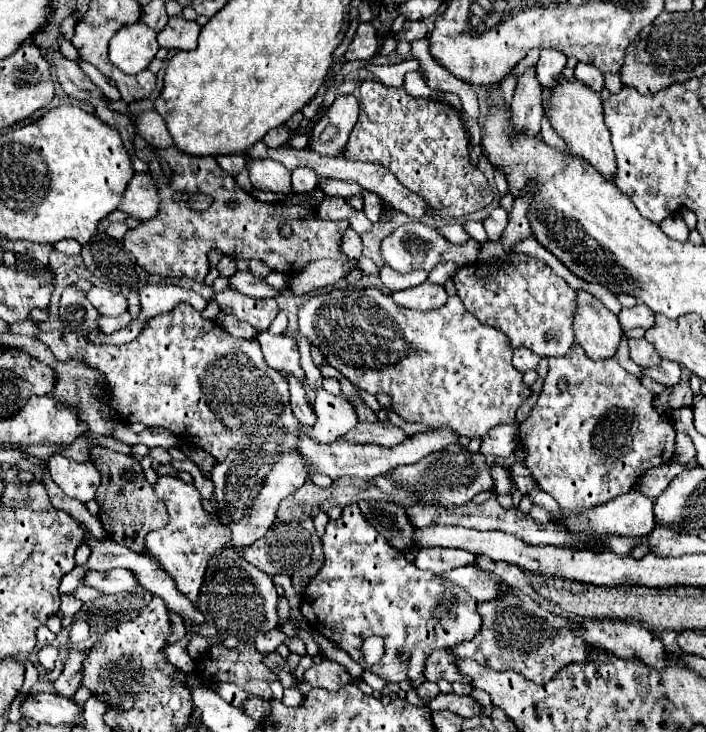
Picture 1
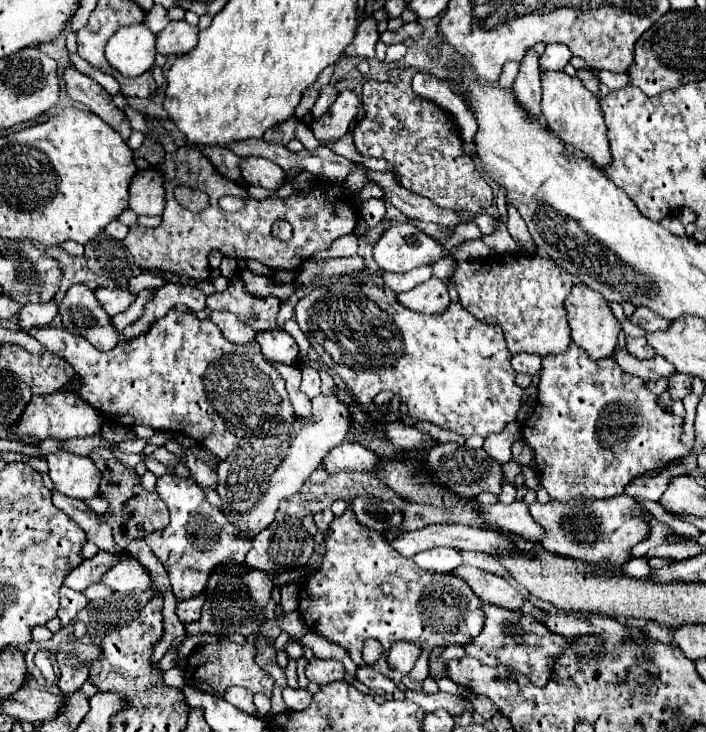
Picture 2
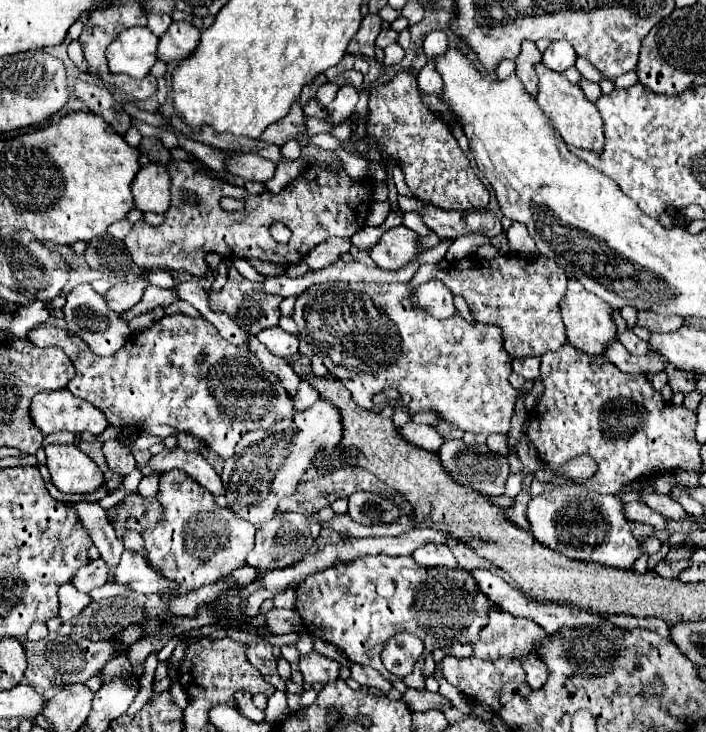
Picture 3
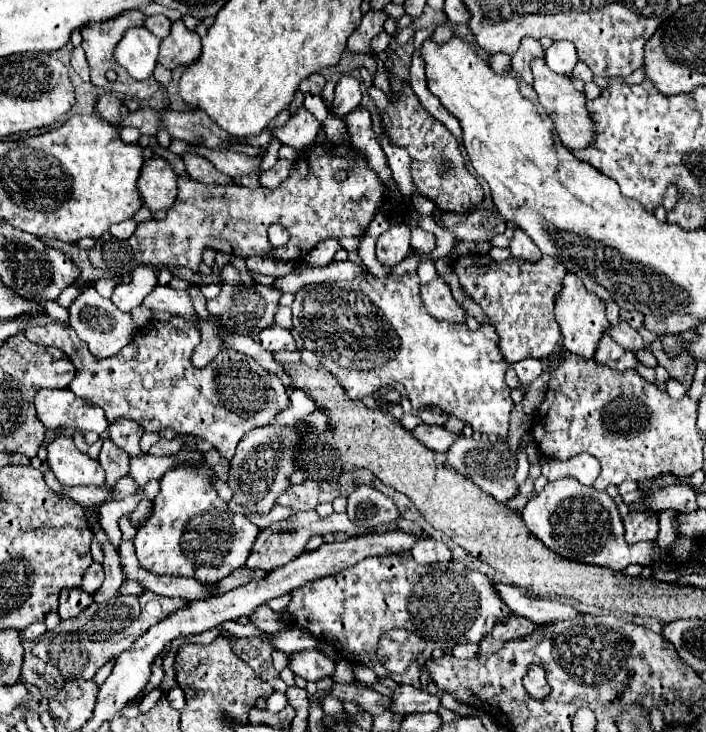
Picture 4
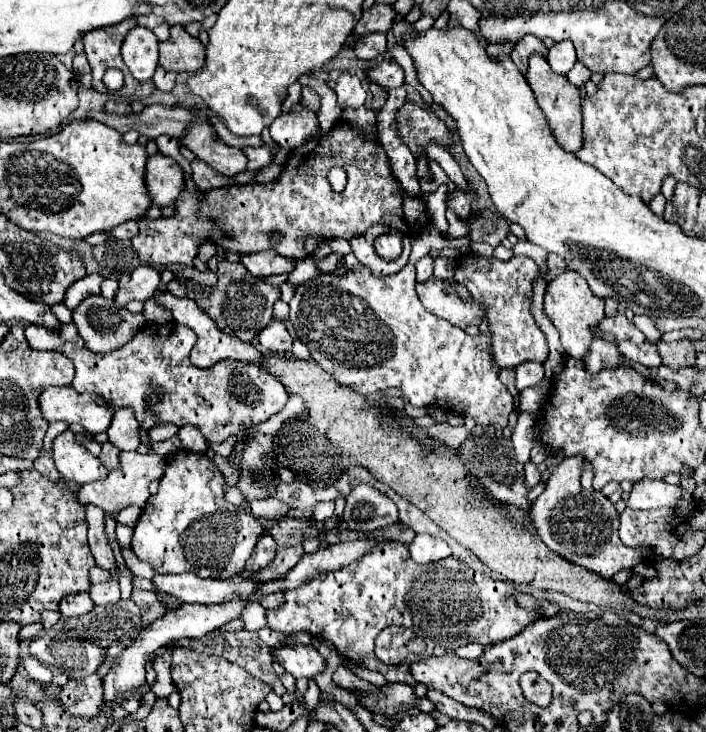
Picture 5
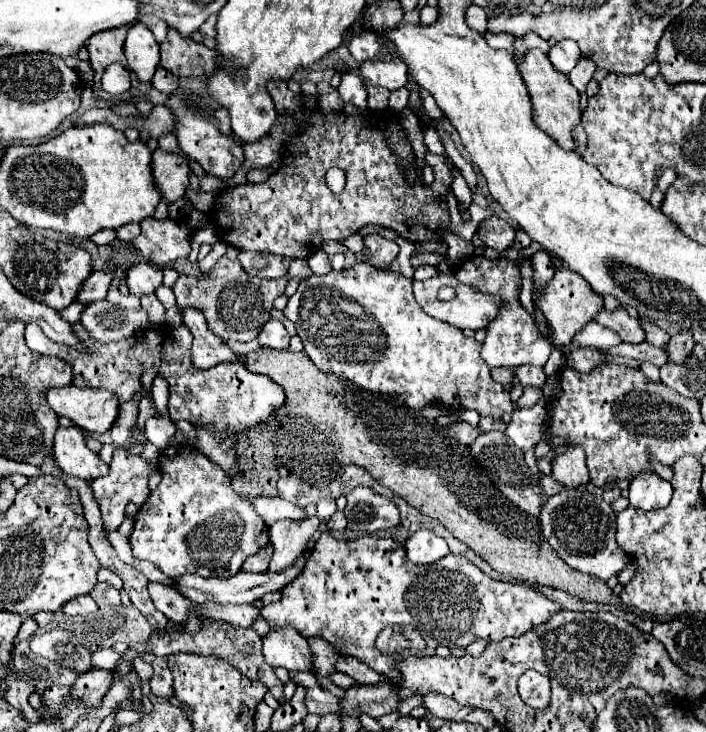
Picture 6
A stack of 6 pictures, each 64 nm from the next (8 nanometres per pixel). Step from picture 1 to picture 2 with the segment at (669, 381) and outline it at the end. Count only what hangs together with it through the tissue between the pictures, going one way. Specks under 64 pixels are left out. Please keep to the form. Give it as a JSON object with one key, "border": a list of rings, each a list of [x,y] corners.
{"border":[[[616,350],[614,358],[626,372],[636,374],[642,380],[658,380],[658,378],[670,380],[676,374],[676,368],[668,364],[668,360],[664,360],[662,356],[656,356],[652,360],[636,360],[626,350]]]}

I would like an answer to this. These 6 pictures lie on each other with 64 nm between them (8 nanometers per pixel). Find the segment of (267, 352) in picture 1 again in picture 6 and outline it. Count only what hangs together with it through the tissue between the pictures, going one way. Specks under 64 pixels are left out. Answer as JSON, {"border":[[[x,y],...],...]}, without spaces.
{"border":[[[270,320],[268,324],[264,324],[258,342],[262,348],[274,348],[274,350],[288,350],[290,346],[290,334],[284,328],[282,322],[278,320]]]}

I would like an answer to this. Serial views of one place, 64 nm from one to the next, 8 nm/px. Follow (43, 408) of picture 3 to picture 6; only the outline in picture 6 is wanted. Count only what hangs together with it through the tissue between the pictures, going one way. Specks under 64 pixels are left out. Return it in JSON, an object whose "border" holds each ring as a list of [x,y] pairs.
{"border":[[[52,388],[46,392],[46,402],[58,416],[70,418],[86,432],[108,432],[118,416],[116,396],[94,388]]]}

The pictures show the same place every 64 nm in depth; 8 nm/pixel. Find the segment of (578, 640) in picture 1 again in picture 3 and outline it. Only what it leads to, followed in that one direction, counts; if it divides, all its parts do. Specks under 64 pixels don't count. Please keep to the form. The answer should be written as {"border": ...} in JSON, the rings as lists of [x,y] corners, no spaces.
{"border":[[[494,608],[494,610],[490,610],[488,626],[482,628],[480,640],[472,648],[474,648],[474,656],[482,658],[482,660],[498,660],[500,656],[512,656],[512,658],[520,660],[524,672],[528,674],[528,684],[532,688],[542,688],[548,678],[548,668],[540,656],[540,642],[546,640],[548,636],[550,634],[544,632],[544,628],[540,628],[536,622],[522,620],[522,618],[516,618],[508,612]]]}

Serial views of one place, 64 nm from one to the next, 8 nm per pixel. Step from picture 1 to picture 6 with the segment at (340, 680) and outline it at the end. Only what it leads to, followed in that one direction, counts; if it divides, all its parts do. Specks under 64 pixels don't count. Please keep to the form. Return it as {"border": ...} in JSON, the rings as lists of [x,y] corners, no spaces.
{"border":[[[294,628],[270,630],[270,634],[262,638],[262,648],[270,666],[282,666],[288,672],[314,670],[314,654],[310,652],[308,640],[302,638]]]}

